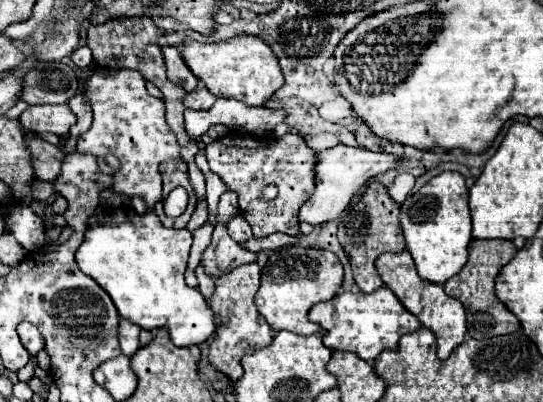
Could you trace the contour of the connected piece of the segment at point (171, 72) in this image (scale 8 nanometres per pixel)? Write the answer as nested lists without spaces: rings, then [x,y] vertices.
[[[163,46],[161,50],[163,50],[163,58],[165,58],[167,78],[173,80],[173,84],[185,88],[185,92],[193,92],[199,86],[199,80],[191,74],[191,70],[181,60],[179,48],[175,48],[175,46]]]

